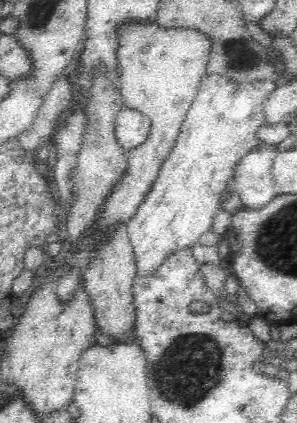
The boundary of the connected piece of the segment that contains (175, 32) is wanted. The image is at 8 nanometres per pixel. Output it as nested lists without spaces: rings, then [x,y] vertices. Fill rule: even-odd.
[[[129,20],[117,24],[114,33],[116,33],[118,45],[116,49],[116,82],[124,101],[124,107],[145,113],[145,116],[149,115],[151,117],[151,133],[149,133],[149,139],[141,147],[127,152],[127,156],[129,156],[127,175],[119,181],[116,191],[111,198],[106,200],[100,212],[98,227],[104,231],[115,223],[121,223],[121,221],[128,223],[135,215],[143,197],[149,193],[160,163],[174,146],[182,124],[181,121],[184,120],[185,113],[197,93],[200,77],[206,73],[207,61],[211,55],[211,38],[201,30],[189,28],[189,26],[186,28],[179,28],[179,26],[163,28],[156,21]]]

